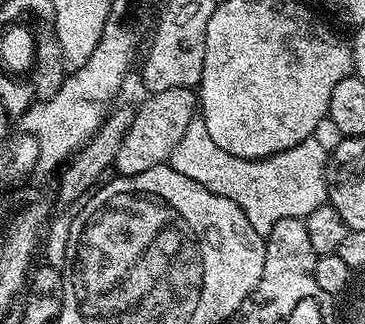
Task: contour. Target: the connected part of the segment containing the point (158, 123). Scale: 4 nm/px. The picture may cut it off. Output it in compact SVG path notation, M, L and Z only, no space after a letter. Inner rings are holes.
M193 88L162 89L151 92L147 98L140 108L135 108L130 129L126 129L122 145L118 145L118 157L114 164L116 175L144 173L146 169L167 164L178 141L182 141L182 136L186 134L190 121L197 118L198 95Z

